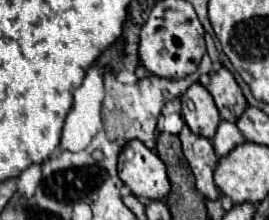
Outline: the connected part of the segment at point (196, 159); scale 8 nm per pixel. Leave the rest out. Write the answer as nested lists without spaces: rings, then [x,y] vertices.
[[[183,126],[183,130],[179,132],[179,140],[181,140],[183,154],[195,174],[197,190],[211,200],[217,198],[219,192],[213,182],[213,170],[217,164],[217,156],[213,152],[213,146],[209,144],[207,138],[195,136],[187,126]]]

